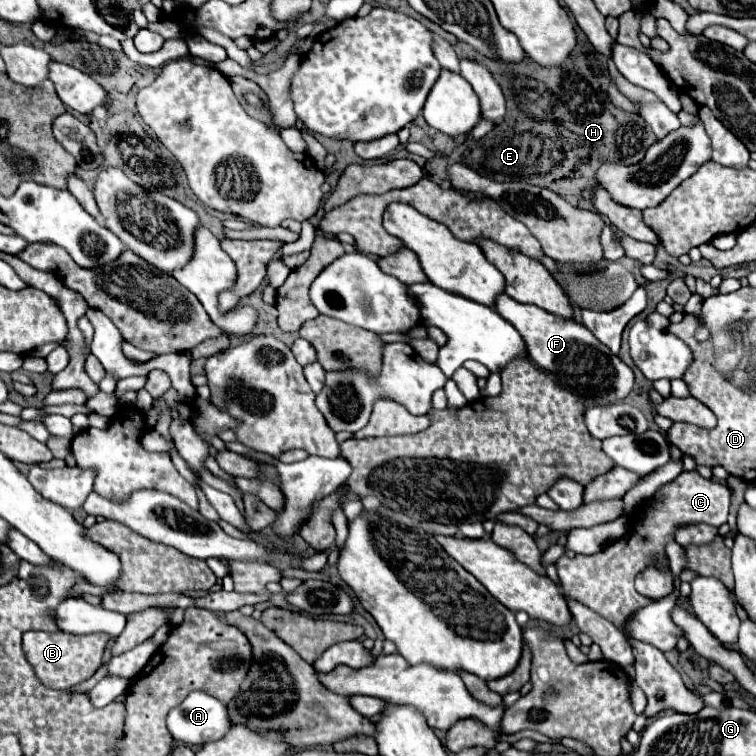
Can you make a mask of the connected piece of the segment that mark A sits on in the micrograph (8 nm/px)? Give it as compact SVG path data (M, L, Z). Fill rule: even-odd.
M192 691L168 713L168 729L178 741L204 745L222 739L232 729L232 723L222 701L204 691Z

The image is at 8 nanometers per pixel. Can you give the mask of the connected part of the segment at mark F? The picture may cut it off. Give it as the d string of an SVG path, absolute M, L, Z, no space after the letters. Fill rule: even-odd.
M500 295L496 299L496 311L524 337L530 359L540 369L552 373L572 393L578 393L592 405L610 405L628 397L634 385L632 369L606 345L598 343L598 339L594 339L594 335L582 327L582 323L562 319L536 305L516 303L508 295Z

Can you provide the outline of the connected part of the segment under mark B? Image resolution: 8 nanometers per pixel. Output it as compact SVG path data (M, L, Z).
M26 631L22 637L22 651L32 665L36 677L42 685L54 687L72 687L96 673L102 665L102 653L108 635L70 635L70 633L44 633L44 631Z

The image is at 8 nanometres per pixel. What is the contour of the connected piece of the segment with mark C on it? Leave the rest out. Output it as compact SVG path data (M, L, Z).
M682 471L674 481L662 485L652 495L652 499L644 503L642 533L634 533L634 537L642 535L638 543L634 543L632 533L626 533L624 537L612 541L610 545L606 545L602 551L594 555L574 555L574 557L562 555L556 561L560 587L570 599L590 607L592 611L608 619L620 633L626 635L626 623L634 615L634 611L656 601L640 595L634 589L636 575L650 565L658 569L668 569L666 545L674 541L676 529L686 525L698 525L698 523L708 523L714 527L726 523L728 497L730 491L726 483L718 479L704 479L698 471Z

